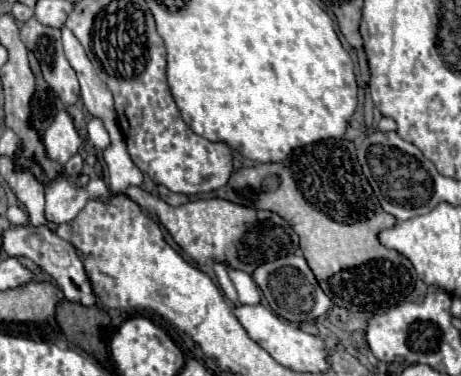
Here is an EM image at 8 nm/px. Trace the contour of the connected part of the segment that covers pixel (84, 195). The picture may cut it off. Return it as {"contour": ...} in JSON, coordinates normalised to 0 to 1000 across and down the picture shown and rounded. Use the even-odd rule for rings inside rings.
{"contour":[[[141,468],[111,479],[98,495],[98,580],[102,590],[145,590],[145,569],[167,569],[193,532],[232,537],[241,505],[219,473],[193,479],[189,495],[163,500]]]}

